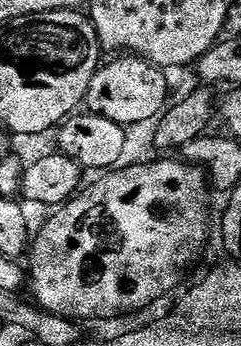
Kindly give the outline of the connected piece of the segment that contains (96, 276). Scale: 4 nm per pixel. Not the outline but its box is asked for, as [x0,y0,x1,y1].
[26,156,210,320]

